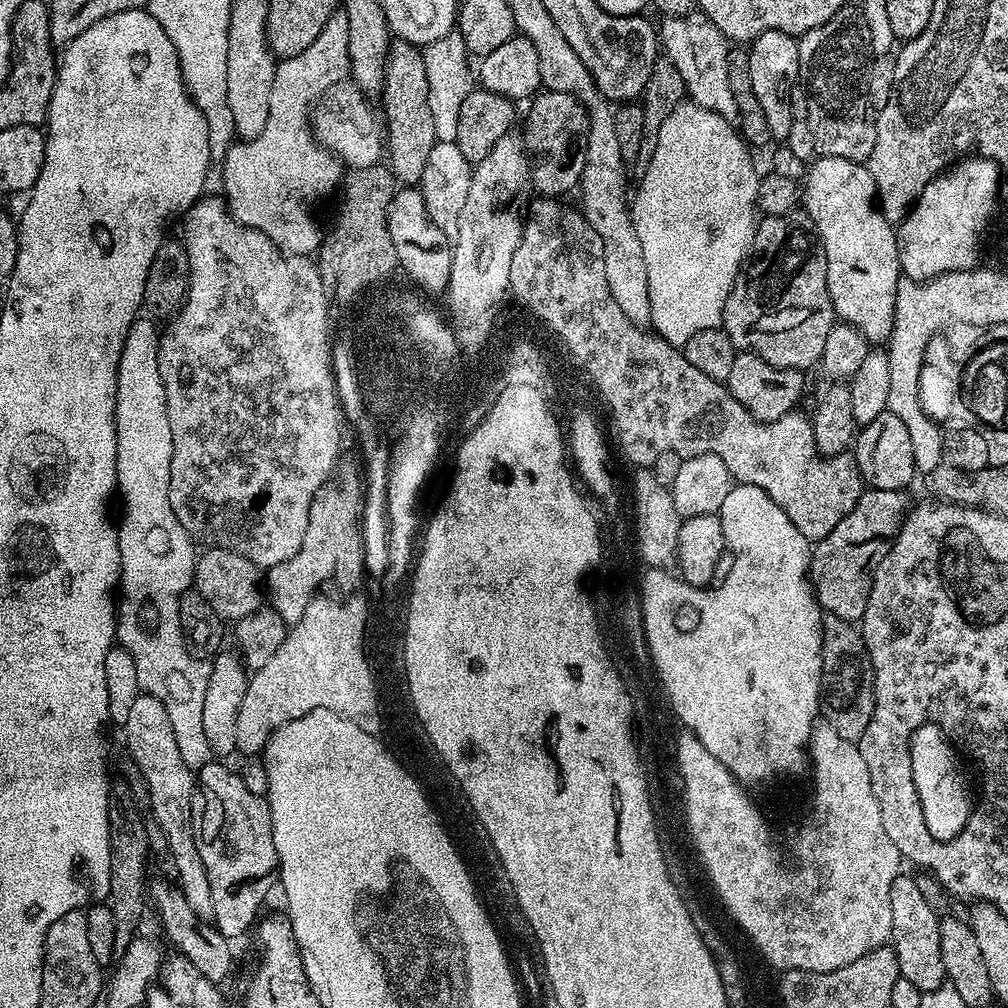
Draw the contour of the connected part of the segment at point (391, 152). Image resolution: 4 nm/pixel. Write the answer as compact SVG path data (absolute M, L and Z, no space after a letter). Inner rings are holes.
M396 38L391 41L388 59L384 62L382 97L384 96L383 115L386 117L386 160L393 176L404 186L419 185L422 170L426 170L426 158L437 141L427 97L426 64L423 56L423 51L417 45Z

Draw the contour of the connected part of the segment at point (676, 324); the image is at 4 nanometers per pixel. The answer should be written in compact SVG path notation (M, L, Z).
M683 102L674 107L674 112L666 118L666 122L662 123L662 130L658 133L658 146L655 149L654 158L651 159L648 168L643 169L642 175L644 176L640 180L640 189L635 189L634 199L631 201L630 207L632 210L632 221L634 226L638 230L638 242L642 242L642 254L646 257L646 278L648 279L648 285L650 286L650 302L652 303L652 324L654 325L654 331L657 336L662 337L666 342L670 342L675 348L683 349L684 344L689 341L700 330L710 330L711 328L721 327L724 319L724 307L726 306L726 298L730 294L732 284L735 282L736 277L740 275L742 271L742 265L749 259L750 253L752 252L752 243L756 237L756 225L758 223L758 205L756 202L756 191L760 185L758 179L758 171L752 165L753 153L750 151L749 145L746 143L743 135L734 127L733 121L722 118L722 114L714 114L714 110L706 110L698 104L691 102Z

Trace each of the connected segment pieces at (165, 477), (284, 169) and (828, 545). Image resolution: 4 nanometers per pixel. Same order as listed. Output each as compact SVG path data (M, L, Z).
M138 318L130 326L126 334L126 342L122 346L122 358L118 362L118 394L116 395L116 441L118 442L118 454L116 455L116 483L118 485L118 496L124 499L124 513L118 516L118 531L120 533L120 583L119 591L122 595L118 600L118 619L116 622L116 640L119 647L128 651L134 658L134 670L138 670L138 682L141 693L158 698L162 706L166 706L166 714L170 714L170 726L174 729L174 739L178 741L178 750L182 754L182 762L193 770L199 770L202 765L213 759L214 753L206 742L206 733L202 731L202 705L206 703L206 682L210 678L211 663L200 660L197 656L188 653L184 645L184 635L178 622L178 602L183 592L193 587L196 575L196 557L198 555L197 545L194 543L187 530L178 522L174 510L170 510L170 458L172 457L172 439L170 438L170 418L166 414L166 390L162 386L162 374L158 374L158 346L160 345L160 332L151 324L151 319Z
M343 10L326 22L322 34L302 50L302 54L280 60L270 86L270 114L266 126L253 140L237 139L224 154L220 176L224 179L222 199L239 224L266 234L283 251L294 256L315 253L322 243L322 232L312 221L312 204L327 192L337 191L342 165L316 141L310 113L317 100L336 84L349 79L350 30Z
M868 488L858 498L858 506L854 506L854 510L850 510L850 514L846 514L826 538L815 541L810 552L810 579L816 601L827 615L851 624L864 617L876 567L891 550L892 542L910 511L908 494L904 490Z

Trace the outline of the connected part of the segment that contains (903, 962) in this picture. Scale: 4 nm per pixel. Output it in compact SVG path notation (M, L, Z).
M901 874L894 878L894 886L890 886L890 918L892 919L890 947L896 951L900 975L906 978L906 982L914 982L914 986L918 986L918 990L922 993L945 987L946 977L942 966L942 942L940 941L941 917L936 916L930 910L929 904L925 903L925 898L917 889L914 875Z

